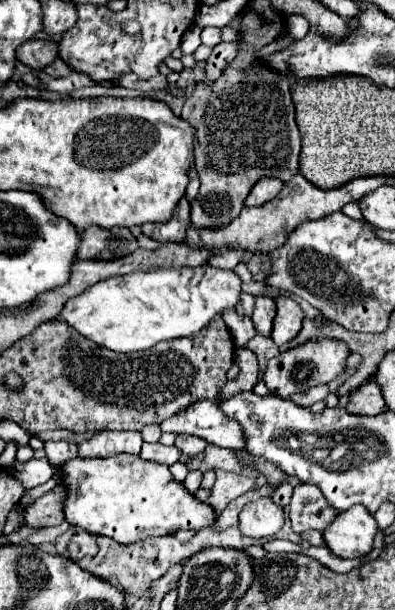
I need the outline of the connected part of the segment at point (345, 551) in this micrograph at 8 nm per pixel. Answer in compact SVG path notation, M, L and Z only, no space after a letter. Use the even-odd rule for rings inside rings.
M352 506L326 528L324 542L340 558L358 558L372 550L378 524L364 506Z

